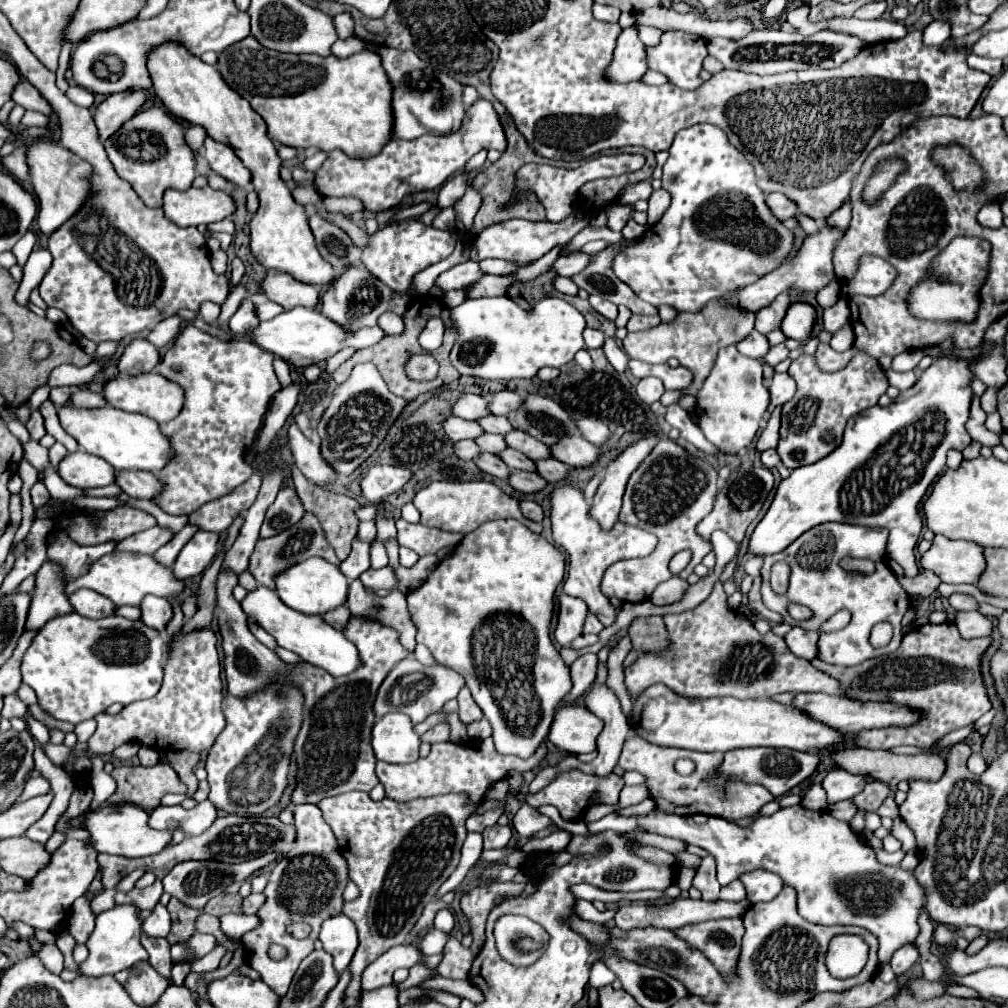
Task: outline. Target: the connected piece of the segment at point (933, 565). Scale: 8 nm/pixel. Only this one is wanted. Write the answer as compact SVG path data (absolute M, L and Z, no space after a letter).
M941 534L933 538L931 548L921 556L921 568L935 572L941 582L947 584L975 584L981 572L985 570L985 558L983 548L975 542L963 542L963 540L949 540Z

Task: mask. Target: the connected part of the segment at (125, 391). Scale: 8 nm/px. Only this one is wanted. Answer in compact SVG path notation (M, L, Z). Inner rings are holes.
M157 372L139 374L139 376L111 378L103 386L103 398L107 400L109 406L115 406L115 408L121 408L121 410L127 410L127 412L145 414L145 416L149 416L151 420L155 420L159 424L169 422L171 418L175 418L179 414L181 406L183 406L183 390L175 382L163 378Z

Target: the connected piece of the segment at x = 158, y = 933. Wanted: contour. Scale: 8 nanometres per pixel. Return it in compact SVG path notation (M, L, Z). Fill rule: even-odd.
M157 904L155 910L153 910L153 914L143 920L143 932L147 936L167 938L167 934L171 932L171 920L169 920L169 912L167 912L165 906Z

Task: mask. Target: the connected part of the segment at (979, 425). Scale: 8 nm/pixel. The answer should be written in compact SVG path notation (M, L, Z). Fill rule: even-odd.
M973 396L973 400L971 400L971 416L967 420L967 432L973 440L977 440L985 446L1001 444L1003 432L991 432L985 428L985 412L979 404L979 396Z

